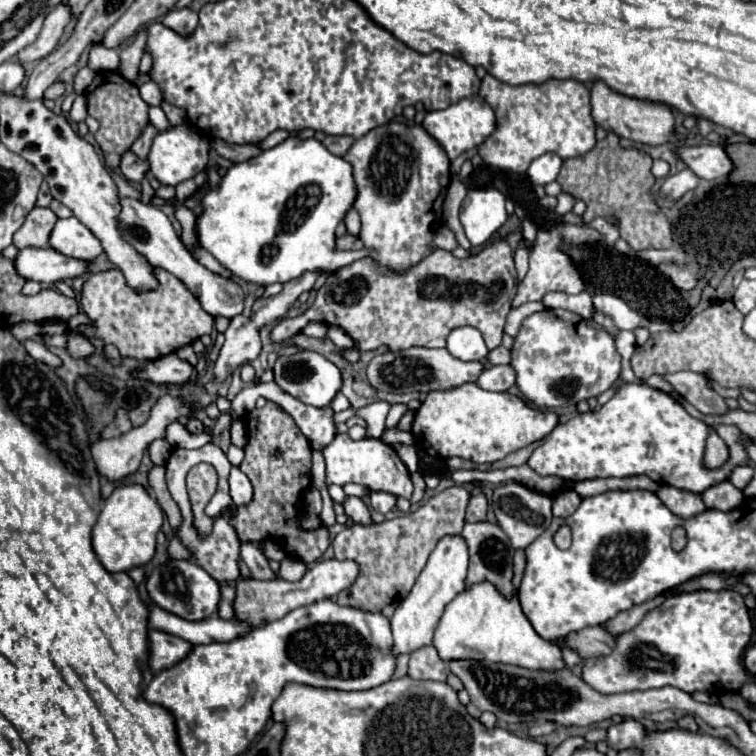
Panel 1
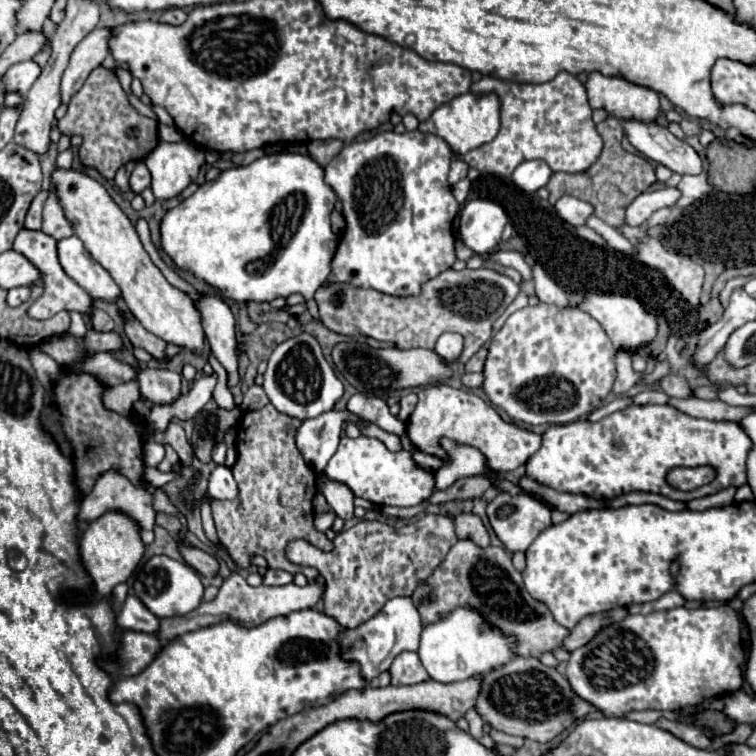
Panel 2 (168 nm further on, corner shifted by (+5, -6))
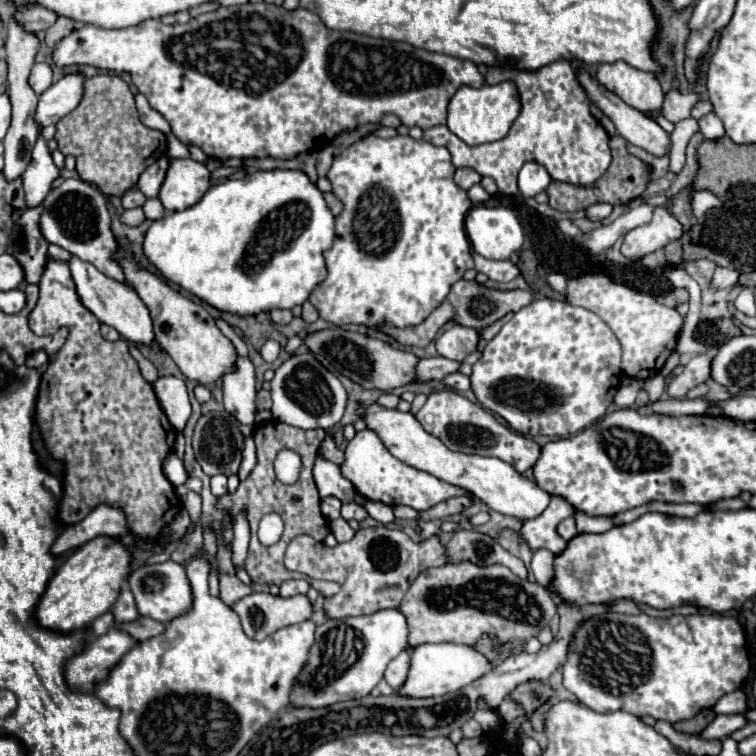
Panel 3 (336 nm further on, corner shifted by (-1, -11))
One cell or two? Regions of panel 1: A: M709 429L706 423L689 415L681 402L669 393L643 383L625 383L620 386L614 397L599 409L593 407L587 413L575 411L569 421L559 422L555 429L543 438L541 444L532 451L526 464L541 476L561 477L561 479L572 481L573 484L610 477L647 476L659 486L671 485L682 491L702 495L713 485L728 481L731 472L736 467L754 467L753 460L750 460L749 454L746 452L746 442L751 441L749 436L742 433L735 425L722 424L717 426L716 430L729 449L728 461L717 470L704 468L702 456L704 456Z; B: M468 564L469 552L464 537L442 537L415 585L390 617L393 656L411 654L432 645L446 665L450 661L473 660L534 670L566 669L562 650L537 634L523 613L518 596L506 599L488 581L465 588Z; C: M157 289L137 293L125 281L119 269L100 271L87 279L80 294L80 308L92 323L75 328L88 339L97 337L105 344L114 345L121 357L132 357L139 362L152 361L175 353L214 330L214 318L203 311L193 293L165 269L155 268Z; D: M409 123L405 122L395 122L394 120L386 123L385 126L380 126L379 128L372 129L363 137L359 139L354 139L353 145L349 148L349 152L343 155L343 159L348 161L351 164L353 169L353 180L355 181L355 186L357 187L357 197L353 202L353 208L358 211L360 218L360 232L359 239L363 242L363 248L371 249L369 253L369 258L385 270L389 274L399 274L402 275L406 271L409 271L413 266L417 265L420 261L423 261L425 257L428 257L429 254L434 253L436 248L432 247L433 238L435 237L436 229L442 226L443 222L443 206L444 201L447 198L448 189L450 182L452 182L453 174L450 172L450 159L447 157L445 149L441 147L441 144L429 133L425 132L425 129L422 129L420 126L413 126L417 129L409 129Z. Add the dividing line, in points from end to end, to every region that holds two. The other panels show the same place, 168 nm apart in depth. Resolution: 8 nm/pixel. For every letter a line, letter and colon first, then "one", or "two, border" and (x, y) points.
A: one
B: two, border (466, 588), (444, 608), (433, 631), (432, 644)
C: one
D: one

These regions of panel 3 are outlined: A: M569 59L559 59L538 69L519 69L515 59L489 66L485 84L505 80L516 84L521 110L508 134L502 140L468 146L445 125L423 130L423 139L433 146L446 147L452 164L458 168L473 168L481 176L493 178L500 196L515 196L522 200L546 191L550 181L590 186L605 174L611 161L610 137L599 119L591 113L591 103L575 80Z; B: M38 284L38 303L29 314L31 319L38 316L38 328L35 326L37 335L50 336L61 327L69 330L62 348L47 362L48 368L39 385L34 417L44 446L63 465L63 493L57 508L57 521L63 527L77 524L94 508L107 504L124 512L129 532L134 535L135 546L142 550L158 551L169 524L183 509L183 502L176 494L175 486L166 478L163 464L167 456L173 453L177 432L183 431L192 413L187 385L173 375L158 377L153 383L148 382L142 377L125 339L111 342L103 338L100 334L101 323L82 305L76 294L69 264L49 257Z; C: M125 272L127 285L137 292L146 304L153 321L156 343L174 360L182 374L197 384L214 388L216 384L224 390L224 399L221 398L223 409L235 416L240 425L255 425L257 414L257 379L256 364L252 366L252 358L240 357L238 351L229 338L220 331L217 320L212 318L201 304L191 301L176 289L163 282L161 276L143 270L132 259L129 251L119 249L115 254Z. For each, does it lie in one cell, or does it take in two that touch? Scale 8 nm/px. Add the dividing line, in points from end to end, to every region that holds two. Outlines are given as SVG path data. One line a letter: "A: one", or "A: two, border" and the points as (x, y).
A: two, border (552, 180), (539, 163), (528, 161), (516, 176), (517, 190), (520, 197)
B: two, border (152, 383), (151, 386), (159, 406), (165, 413), (169, 423), (177, 431)
C: two, border (239, 355), (236, 359), (236, 369), (226, 374), (219, 381), (219, 384)

